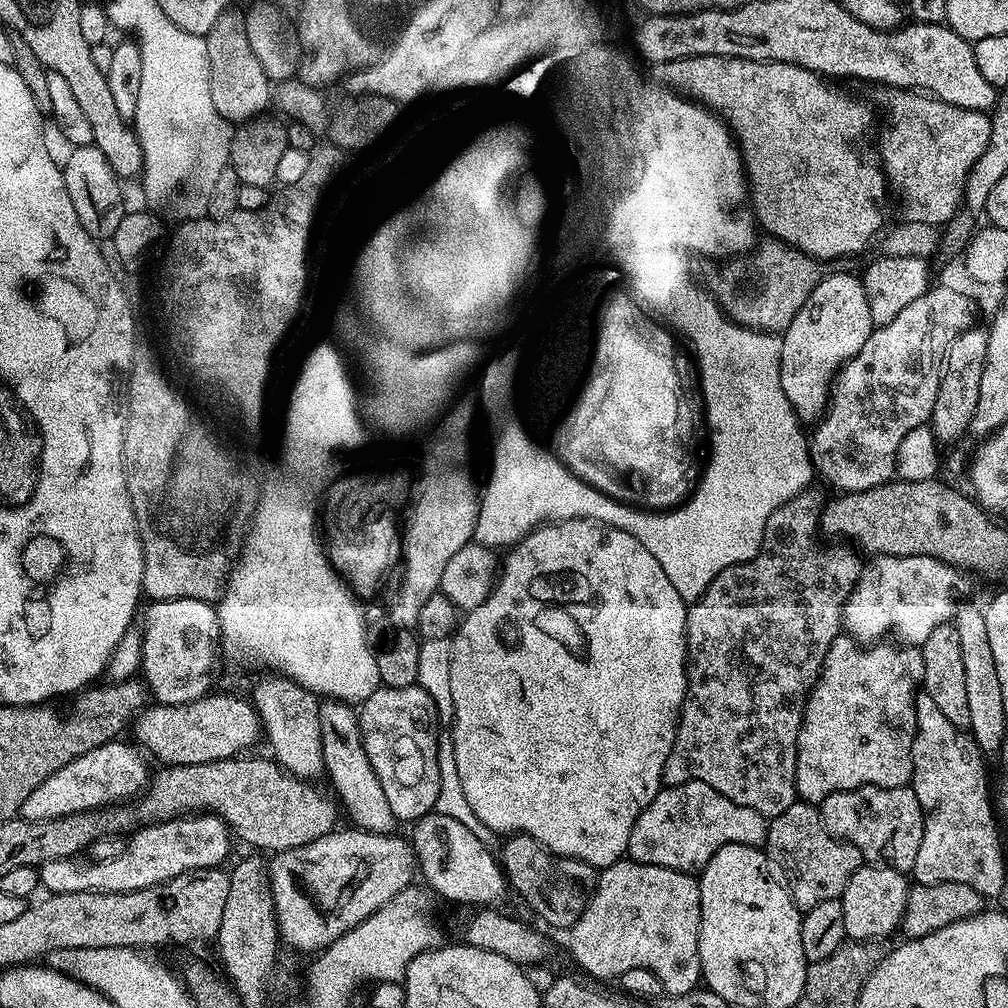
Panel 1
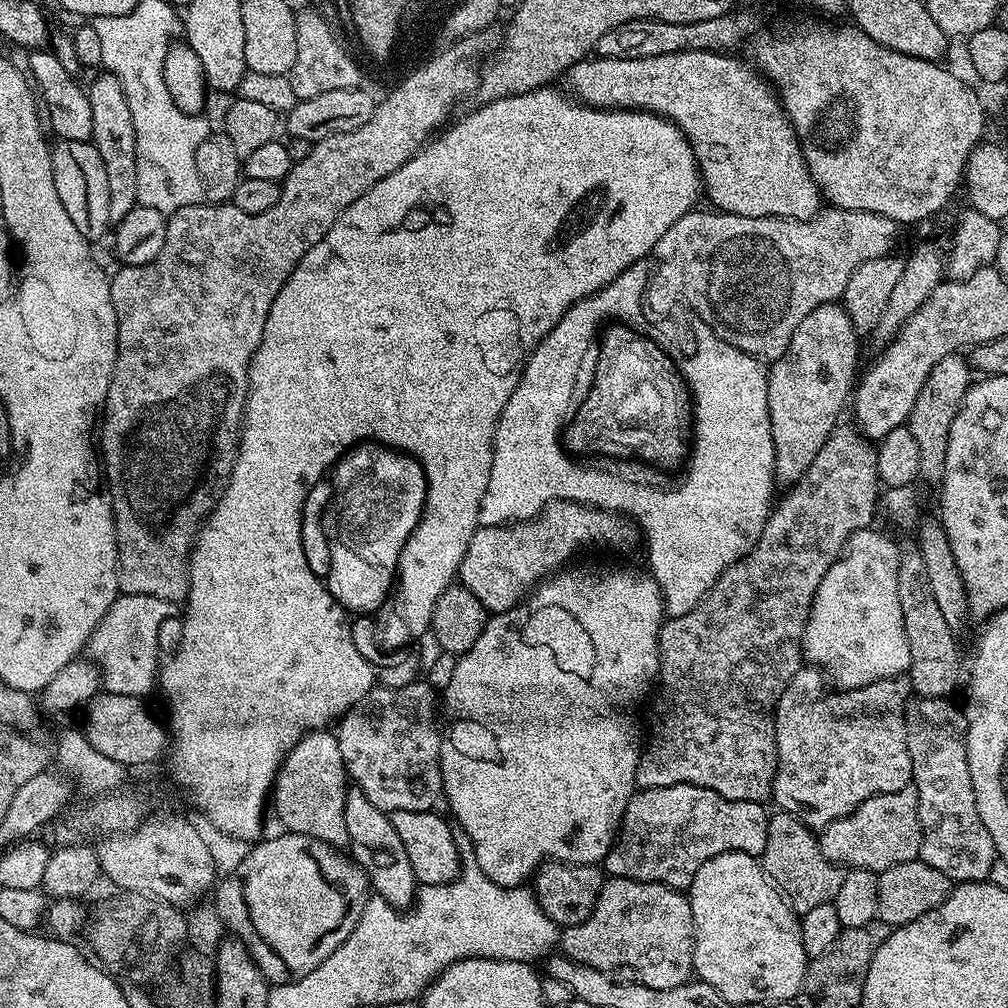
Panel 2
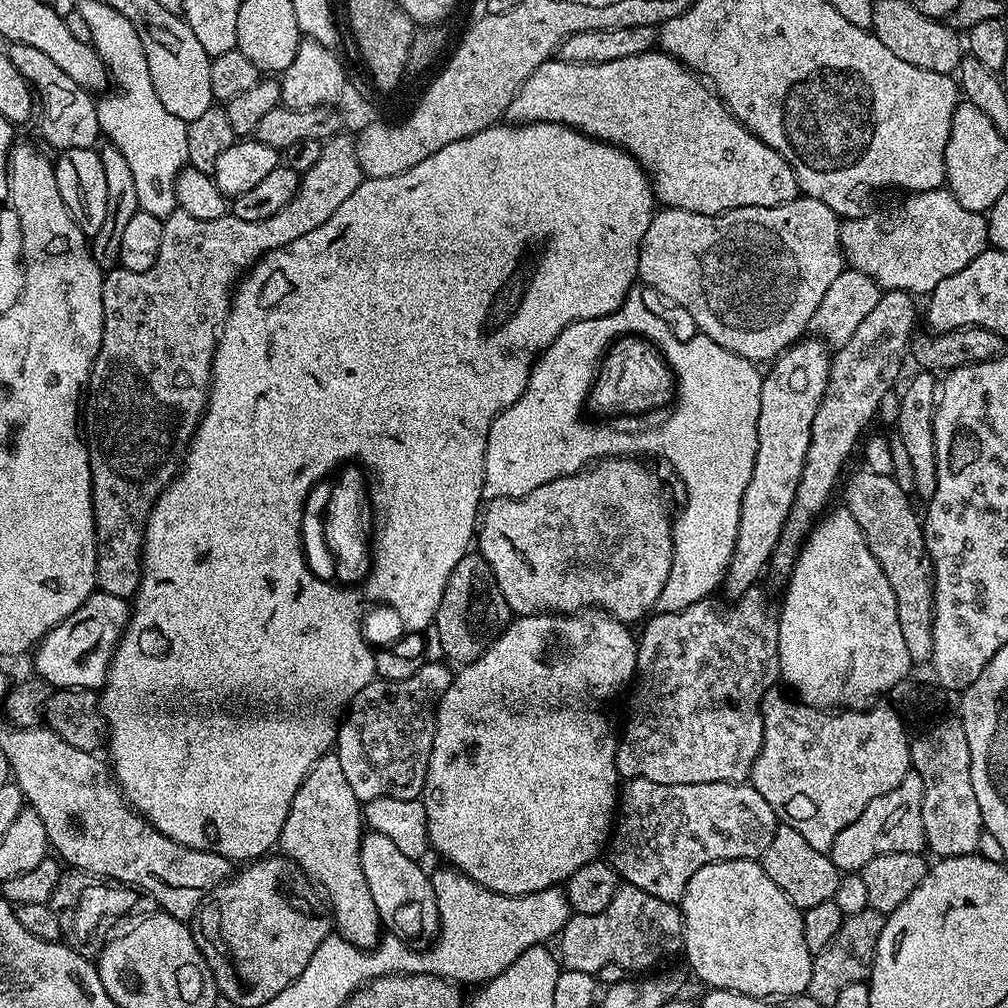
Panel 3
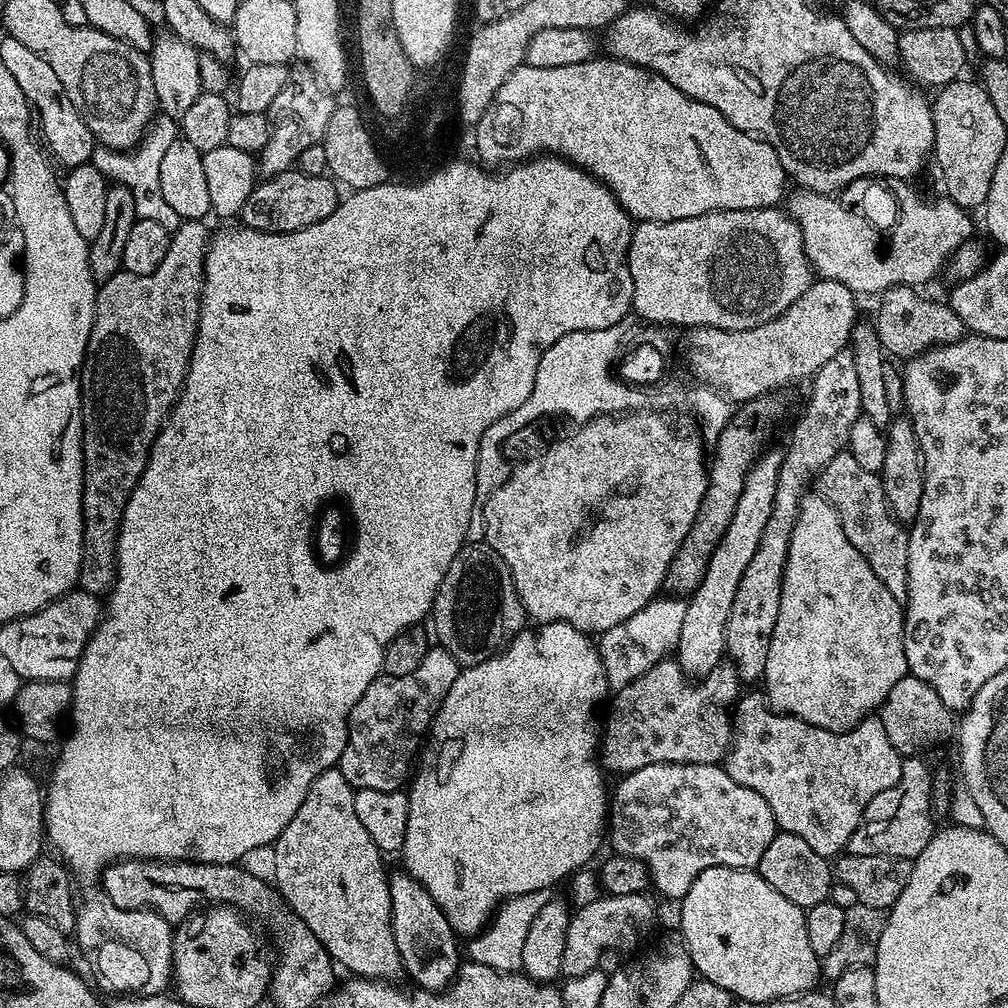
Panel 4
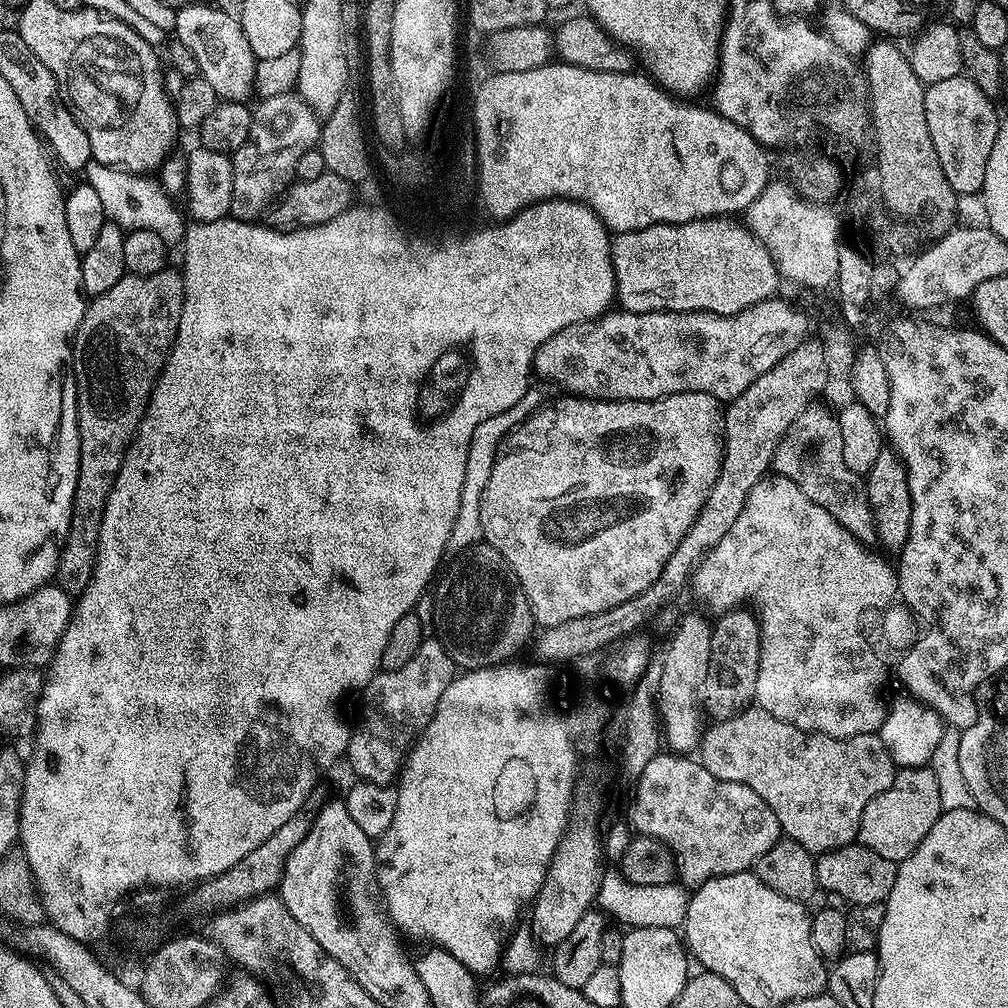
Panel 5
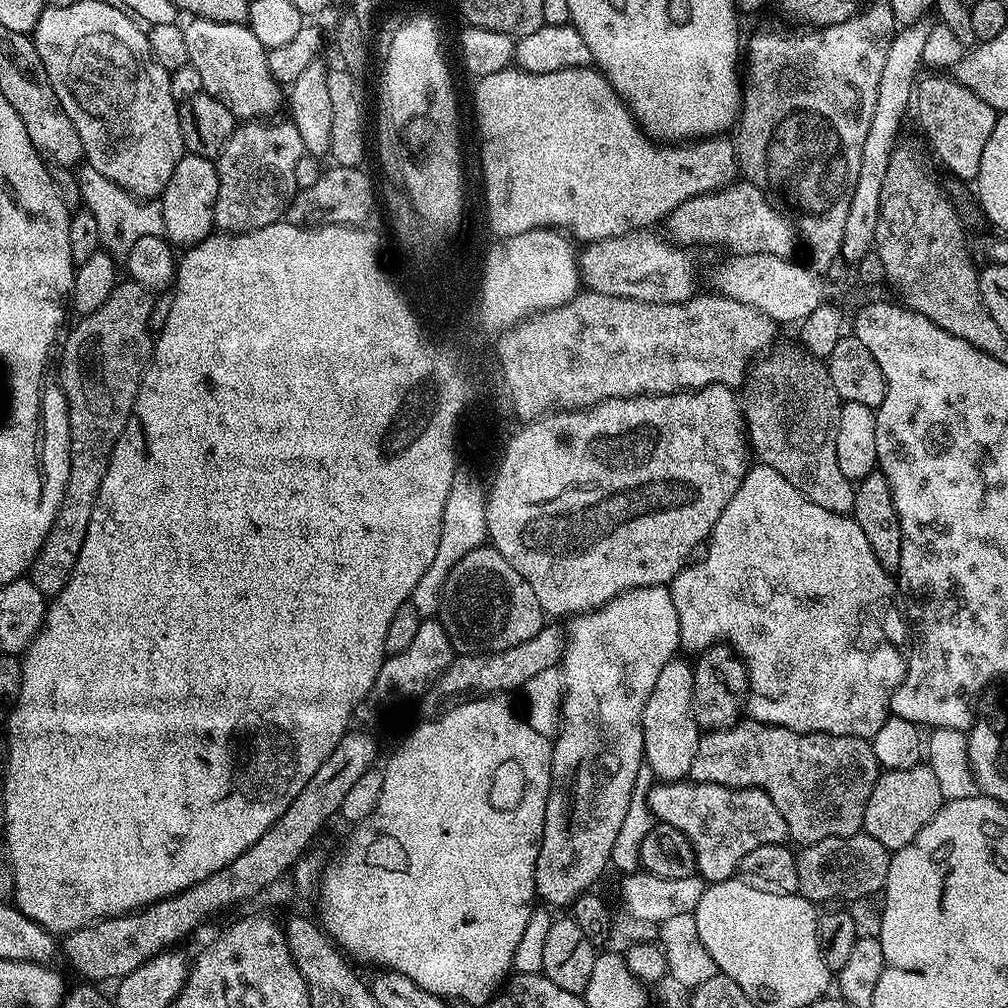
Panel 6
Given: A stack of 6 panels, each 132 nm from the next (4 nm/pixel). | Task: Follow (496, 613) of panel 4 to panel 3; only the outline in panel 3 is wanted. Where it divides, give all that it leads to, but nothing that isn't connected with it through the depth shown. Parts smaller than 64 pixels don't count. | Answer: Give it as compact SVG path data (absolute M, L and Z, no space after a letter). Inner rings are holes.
M466 554L458 562L458 566L454 566L450 582L446 582L442 606L438 606L434 621L434 633L436 632L437 638L440 639L441 650L449 656L447 659L453 665L463 666L478 659L502 635L513 616L483 556Z

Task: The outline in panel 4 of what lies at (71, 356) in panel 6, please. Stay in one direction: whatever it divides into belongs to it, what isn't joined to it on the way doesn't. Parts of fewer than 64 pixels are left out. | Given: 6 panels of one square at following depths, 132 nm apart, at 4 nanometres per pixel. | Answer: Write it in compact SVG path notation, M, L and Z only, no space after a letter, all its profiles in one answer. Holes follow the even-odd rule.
M186 220L169 235L166 258L158 270L145 276L132 276L123 270L99 285L96 313L86 346L84 364L80 367L80 417L84 434L84 485L82 486L82 566L79 587L104 598L116 581L116 539L126 502L135 490L138 478L148 461L152 443L164 426L188 373L194 350L200 291L204 285L204 254L210 232L198 220Z

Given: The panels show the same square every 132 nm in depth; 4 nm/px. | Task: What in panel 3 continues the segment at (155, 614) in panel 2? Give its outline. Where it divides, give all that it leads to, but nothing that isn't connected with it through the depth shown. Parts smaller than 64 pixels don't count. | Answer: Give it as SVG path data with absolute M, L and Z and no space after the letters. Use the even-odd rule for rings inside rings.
M99 590L92 592L70 618L54 626L40 639L34 649L36 656L35 675L44 680L53 689L90 688L101 689L108 677L108 667L112 653L124 627L128 625L130 604L125 597L106 594Z

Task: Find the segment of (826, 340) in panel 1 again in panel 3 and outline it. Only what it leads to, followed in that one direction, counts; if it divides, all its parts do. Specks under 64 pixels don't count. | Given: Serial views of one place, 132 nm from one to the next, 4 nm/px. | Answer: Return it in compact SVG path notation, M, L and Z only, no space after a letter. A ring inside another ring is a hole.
M804 338L776 357L769 372L763 373L760 381L760 413L758 414L758 450L754 458L754 474L746 484L746 494L742 494L742 508L738 514L738 538L734 542L734 554L724 572L722 592L731 598L739 598L753 591L756 579L768 568L778 534L794 504L794 494L802 478L802 466L806 466L806 450L810 450L810 426L814 426L814 414L824 397L826 382L830 374L832 356L829 349L819 339Z

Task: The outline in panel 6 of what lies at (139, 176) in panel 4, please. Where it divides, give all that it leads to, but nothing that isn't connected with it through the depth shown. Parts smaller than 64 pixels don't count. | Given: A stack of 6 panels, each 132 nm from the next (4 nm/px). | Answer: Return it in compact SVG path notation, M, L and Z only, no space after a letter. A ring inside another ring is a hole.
M87 166L79 169L78 177L83 207L90 214L94 214L94 222L98 222L98 238L103 251L113 257L124 258L127 257L130 246L134 246L134 242L138 242L138 238L164 236L164 223L159 203L137 200L114 182L102 178L102 174L98 174L98 170Z

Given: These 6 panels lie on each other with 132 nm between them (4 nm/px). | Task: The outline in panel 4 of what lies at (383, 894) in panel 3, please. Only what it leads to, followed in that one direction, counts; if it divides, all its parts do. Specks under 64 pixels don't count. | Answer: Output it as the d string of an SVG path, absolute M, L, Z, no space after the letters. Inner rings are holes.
M403 870L394 871L388 877L390 902L392 903L392 929L398 946L403 971L413 985L427 992L440 992L456 978L462 960L462 948L456 945L457 933L452 931L444 911L418 881Z

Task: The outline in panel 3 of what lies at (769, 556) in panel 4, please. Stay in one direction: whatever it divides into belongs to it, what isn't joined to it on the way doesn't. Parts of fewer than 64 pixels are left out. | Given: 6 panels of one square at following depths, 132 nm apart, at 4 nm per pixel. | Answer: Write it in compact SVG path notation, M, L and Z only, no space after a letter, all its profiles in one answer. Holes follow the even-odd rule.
M884 292L878 306L874 306L858 330L854 330L854 338L835 349L824 397L818 406L818 414L814 414L814 426L810 426L810 450L806 450L806 466L802 466L802 478L794 494L794 504L790 506L782 534L778 534L772 557L768 559L768 568L774 575L787 578L791 574L804 541L825 511L824 506L844 463L851 458L855 448L857 451L865 435L864 427L872 419L877 419L882 398L893 391L895 384L892 383L899 378L900 363L904 356L906 360L910 348L912 327L916 324L915 303L917 301L910 292Z

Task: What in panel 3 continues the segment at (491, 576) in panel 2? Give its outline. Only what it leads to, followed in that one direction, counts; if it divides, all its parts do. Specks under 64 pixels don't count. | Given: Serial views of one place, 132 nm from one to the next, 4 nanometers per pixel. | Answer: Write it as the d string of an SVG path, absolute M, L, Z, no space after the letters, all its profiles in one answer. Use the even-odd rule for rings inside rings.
M605 458L587 468L581 468L579 472L546 482L538 486L538 490L532 490L524 497L498 497L496 500L487 501L478 524L478 552L490 566L513 614L522 617L541 614L579 614L585 610L599 610L607 612L621 624L632 626L635 625L635 620L643 621L656 608L658 598L662 594L662 586L666 586L670 578L673 517L670 512L668 516L668 504L660 493L659 482L652 477L650 469L643 468L640 464L643 463L636 458Z

